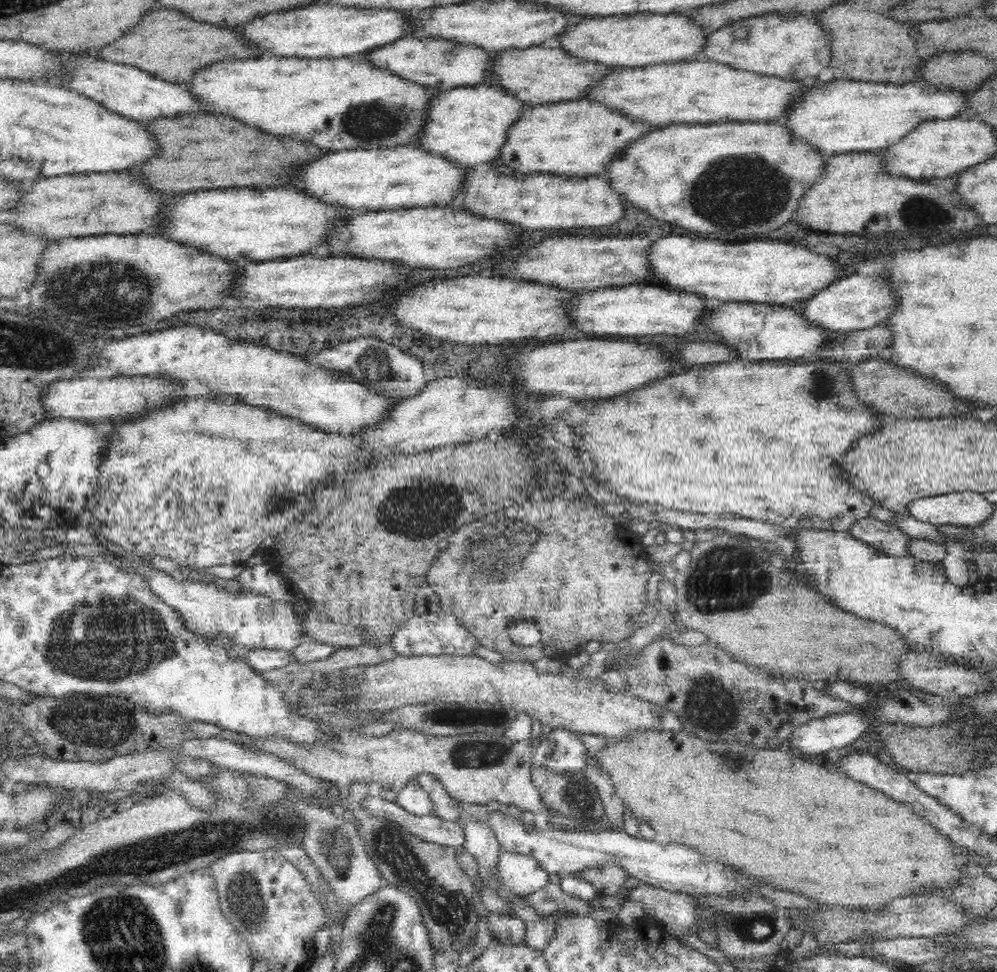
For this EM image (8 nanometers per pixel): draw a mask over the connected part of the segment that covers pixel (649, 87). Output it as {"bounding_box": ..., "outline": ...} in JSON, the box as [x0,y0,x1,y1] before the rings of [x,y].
{"bounding_box":[588,60,815,128],"outline":[[[714,60],[658,63],[644,67],[625,67],[606,75],[588,98],[607,104],[638,120],[663,128],[671,123],[708,125],[748,121],[786,124],[793,106],[815,85],[813,79],[786,80],[743,68],[732,68]]]}

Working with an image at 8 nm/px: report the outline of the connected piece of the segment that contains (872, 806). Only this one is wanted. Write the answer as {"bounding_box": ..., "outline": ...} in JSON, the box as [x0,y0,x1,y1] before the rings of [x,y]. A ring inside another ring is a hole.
{"bounding_box":[589,731,974,908],"outline":[[[685,731],[636,732],[626,740],[609,738],[609,741],[610,744],[589,761],[596,762],[598,760],[600,767],[610,773],[614,780],[616,793],[622,797],[625,805],[631,808],[636,819],[647,820],[657,833],[662,832],[662,834],[668,835],[670,843],[685,844],[697,848],[704,854],[706,861],[720,861],[728,867],[748,872],[748,874],[752,874],[752,877],[763,878],[767,884],[781,890],[804,894],[813,903],[819,902],[826,906],[880,908],[891,900],[903,896],[910,895],[914,898],[924,894],[933,894],[936,889],[942,889],[942,891],[949,889],[956,883],[961,883],[965,879],[968,868],[974,866],[973,863],[970,863],[970,858],[966,856],[966,852],[972,854],[972,850],[954,844],[949,836],[940,832],[933,824],[930,824],[929,820],[920,816],[908,803],[892,799],[874,788],[868,788],[866,784],[852,780],[844,772],[830,770],[822,765],[818,766],[810,757],[796,751],[792,752],[791,748],[774,746],[772,749],[760,749],[758,746],[740,741],[710,741]],[[826,798],[828,798],[828,810],[822,808]]]}

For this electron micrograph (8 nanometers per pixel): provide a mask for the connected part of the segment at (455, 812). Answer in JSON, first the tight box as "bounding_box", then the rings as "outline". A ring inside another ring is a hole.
{"bounding_box":[416,773,462,821],"outline":[[[428,773],[416,776],[420,787],[428,793],[434,806],[434,814],[445,821],[458,821],[462,818],[459,802],[452,799],[452,796],[445,790],[440,780]]]}

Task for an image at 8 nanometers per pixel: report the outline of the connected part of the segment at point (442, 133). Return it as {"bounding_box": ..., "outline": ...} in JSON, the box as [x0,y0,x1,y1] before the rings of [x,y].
{"bounding_box":[414,83,529,167],"outline":[[[482,83],[472,87],[448,89],[431,102],[431,113],[427,118],[423,135],[414,146],[447,156],[454,164],[485,167],[490,160],[500,158],[502,147],[506,144],[513,124],[519,121],[526,107],[529,107],[526,102],[522,102],[514,92],[508,92],[507,88],[499,84]]]}

